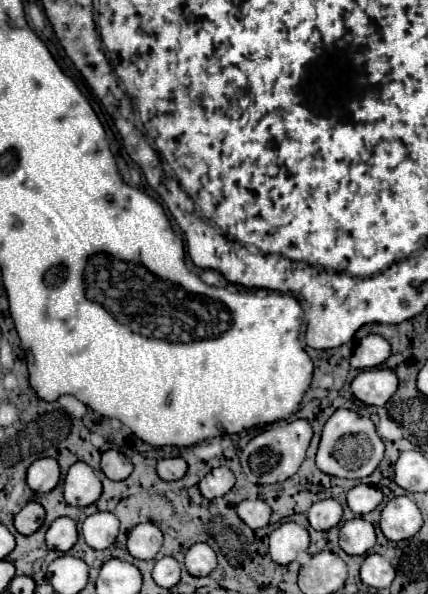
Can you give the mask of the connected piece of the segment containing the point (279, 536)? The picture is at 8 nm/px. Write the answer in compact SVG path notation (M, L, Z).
M288 521L280 525L276 531L272 531L268 541L270 541L270 557L278 565L288 565L298 557L298 553L308 549L310 535L302 525Z

